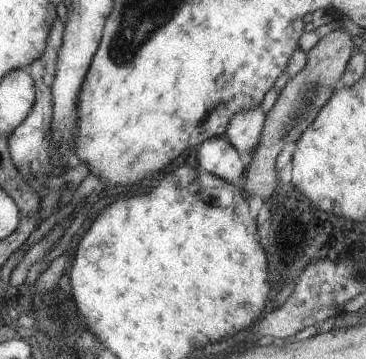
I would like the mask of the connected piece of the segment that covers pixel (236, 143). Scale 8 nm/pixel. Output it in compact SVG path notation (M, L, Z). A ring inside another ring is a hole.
M259 105L255 109L241 109L229 121L229 126L225 131L225 140L242 159L251 159L253 149L259 145L265 119L266 116Z

